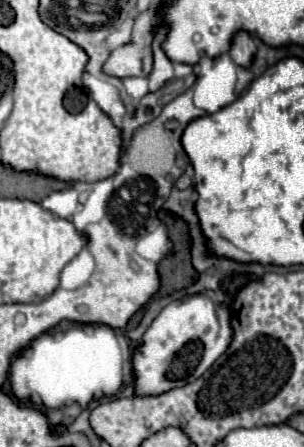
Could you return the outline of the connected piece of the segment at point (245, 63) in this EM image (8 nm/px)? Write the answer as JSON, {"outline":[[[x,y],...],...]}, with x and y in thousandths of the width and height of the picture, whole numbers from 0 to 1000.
{"outline":[[[780,74],[773,92],[766,92],[766,105],[760,105],[760,114],[753,114],[766,141],[780,141],[786,150],[819,154],[839,119],[845,119],[839,87],[832,87],[819,74]]]}

